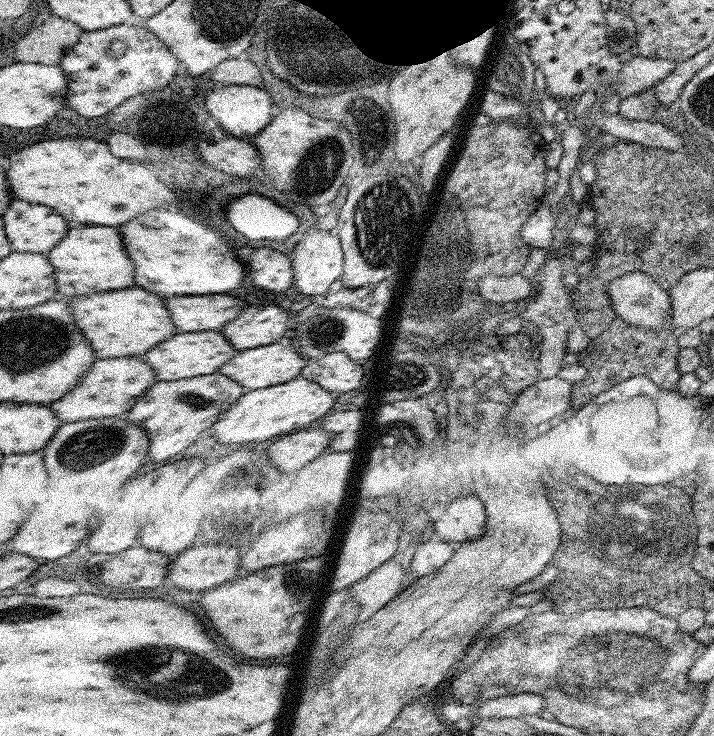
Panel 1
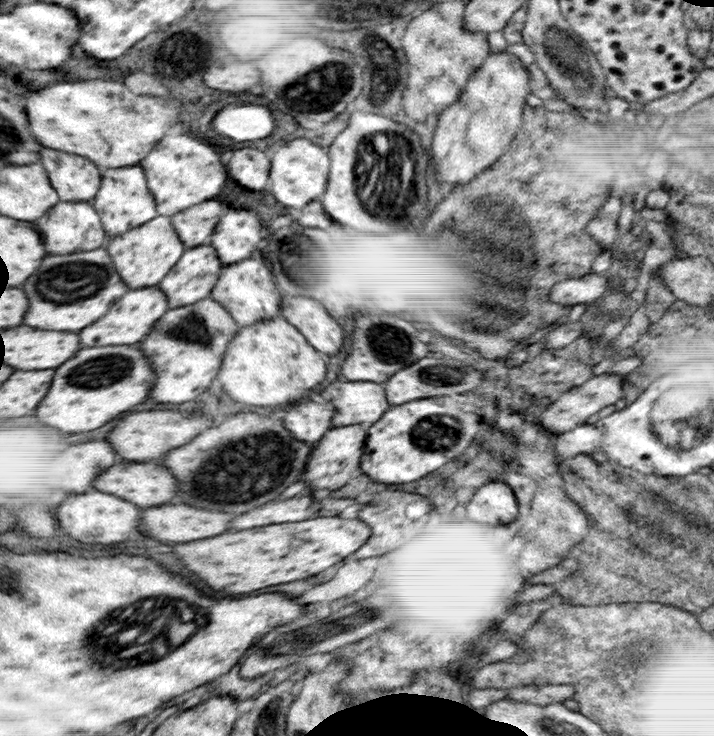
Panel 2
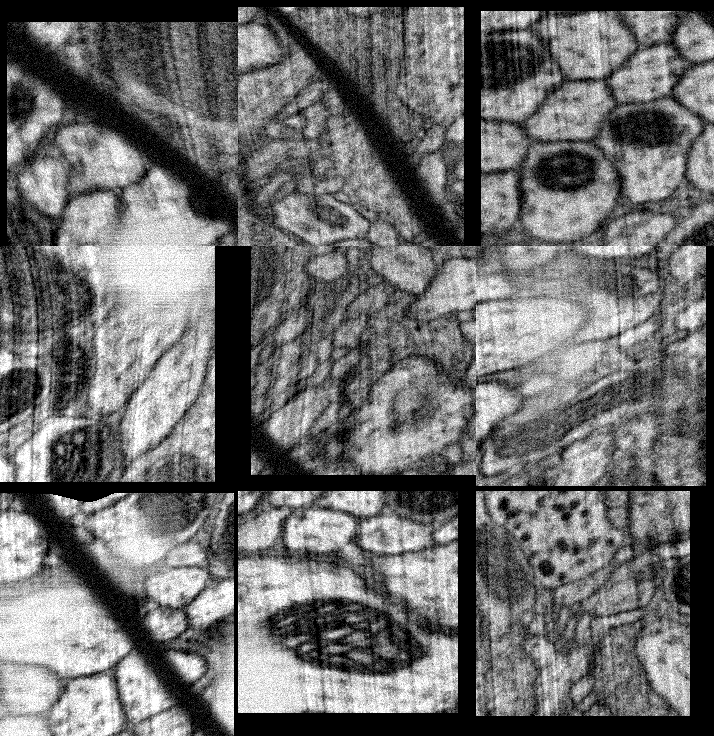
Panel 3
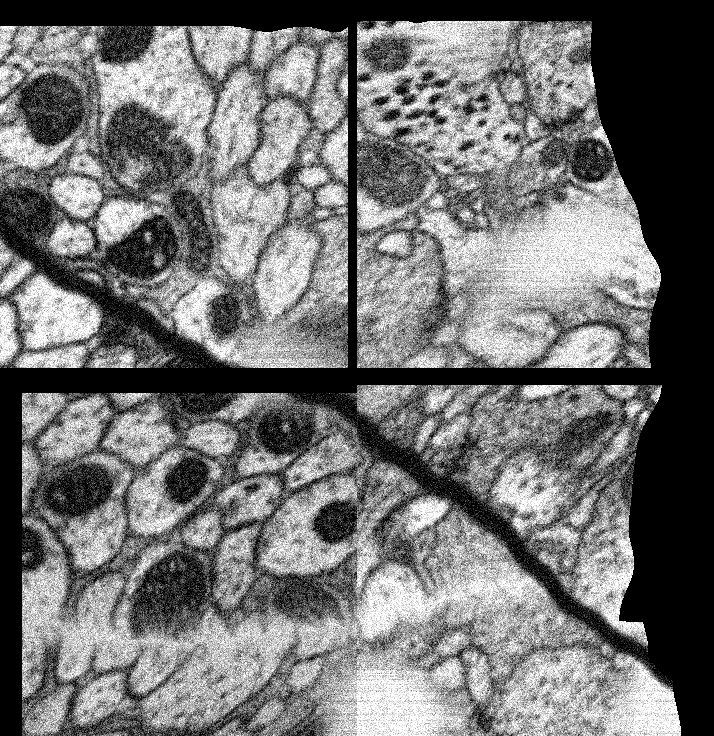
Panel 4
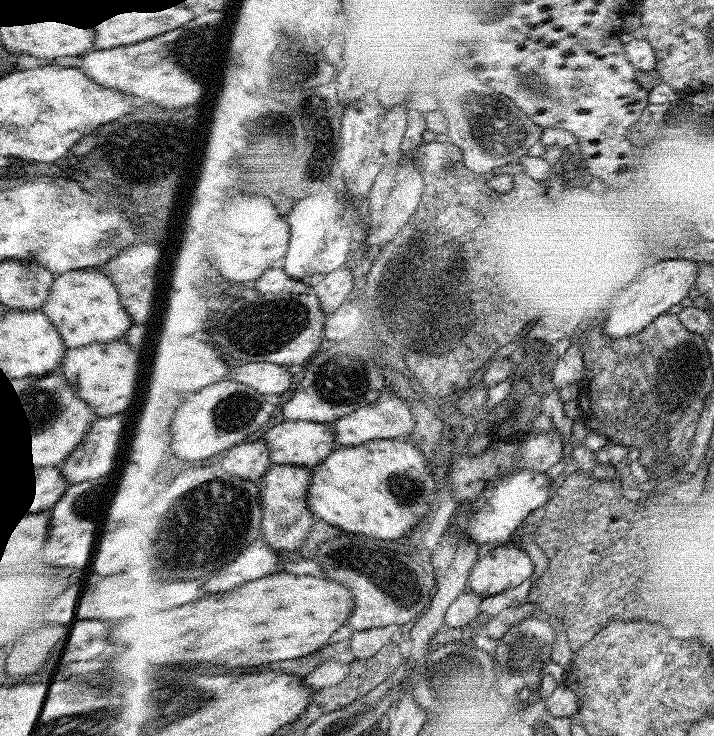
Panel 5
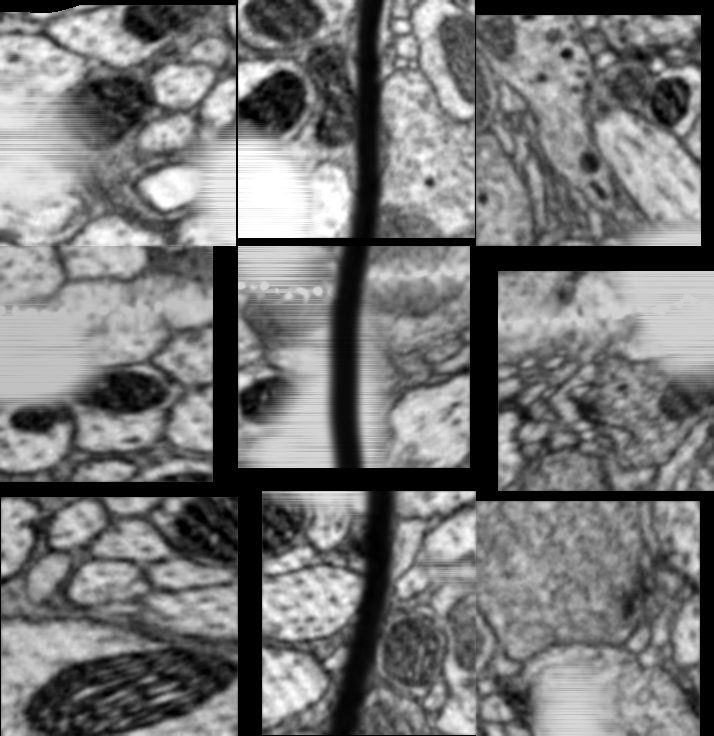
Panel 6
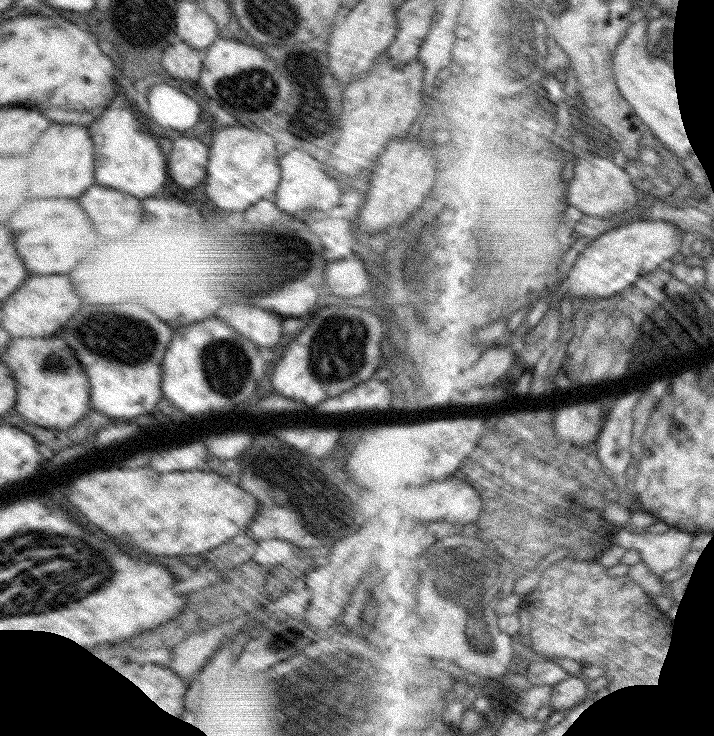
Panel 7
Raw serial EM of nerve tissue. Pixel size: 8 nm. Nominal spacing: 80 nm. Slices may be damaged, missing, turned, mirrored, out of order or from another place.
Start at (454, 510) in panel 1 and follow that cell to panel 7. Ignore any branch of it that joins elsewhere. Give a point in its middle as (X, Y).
(454, 503)

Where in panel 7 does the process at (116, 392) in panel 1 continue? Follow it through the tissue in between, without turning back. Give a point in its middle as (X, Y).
(42, 307)

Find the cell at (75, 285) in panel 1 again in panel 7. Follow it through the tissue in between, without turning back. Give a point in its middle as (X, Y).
(65, 161)

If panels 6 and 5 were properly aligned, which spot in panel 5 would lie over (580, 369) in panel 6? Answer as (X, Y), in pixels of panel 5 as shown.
(561, 362)

